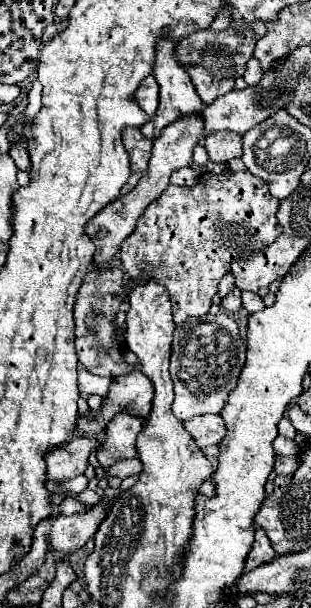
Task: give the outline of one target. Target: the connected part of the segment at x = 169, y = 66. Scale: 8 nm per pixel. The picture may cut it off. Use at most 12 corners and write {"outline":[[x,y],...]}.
{"outline":[[172,39],[158,43],[154,77],[160,105],[154,135],[184,115],[202,101],[174,57]]}

